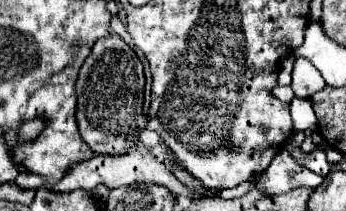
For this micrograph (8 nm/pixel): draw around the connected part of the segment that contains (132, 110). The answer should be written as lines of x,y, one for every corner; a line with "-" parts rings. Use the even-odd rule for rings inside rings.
118,35
98,39
86,57
78,81
78,111
76,123
82,139
98,155
124,153
124,141
130,141
130,131
142,131
148,115
142,109
144,103
144,71
136,53

